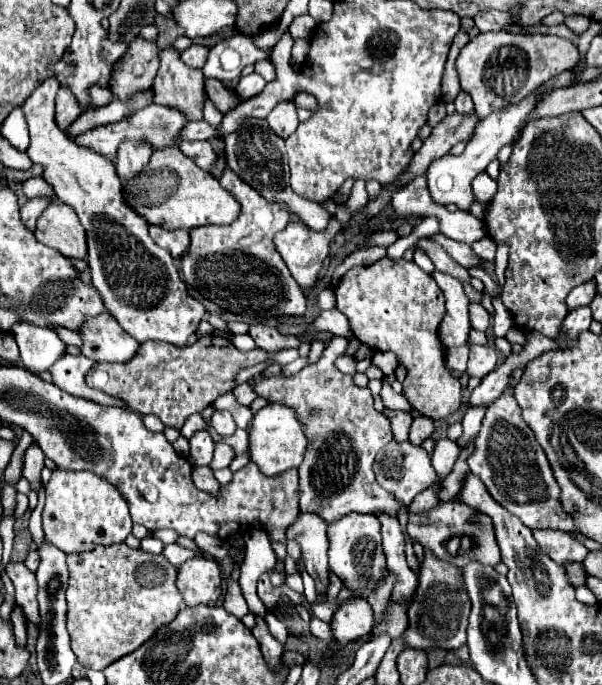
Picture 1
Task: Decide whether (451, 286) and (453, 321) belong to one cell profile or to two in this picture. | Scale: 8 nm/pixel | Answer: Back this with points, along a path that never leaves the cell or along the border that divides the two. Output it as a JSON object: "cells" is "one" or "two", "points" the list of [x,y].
{"cells":"one","points":[[456,323]]}

